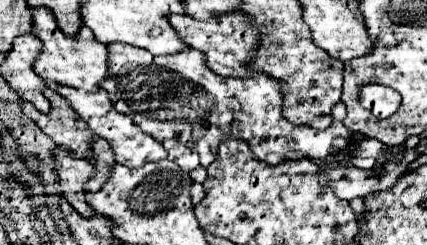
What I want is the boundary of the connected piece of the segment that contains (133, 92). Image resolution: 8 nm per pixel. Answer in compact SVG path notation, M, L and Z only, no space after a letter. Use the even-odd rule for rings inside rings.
M109 45L109 77L101 83L117 111L129 115L145 133L157 141L177 139L197 151L201 165L217 159L217 145L229 135L249 141L257 159L279 165L291 151L303 151L313 161L323 161L332 149L335 137L351 139L343 121L333 121L327 129L293 125L283 117L283 83L273 77L223 79L207 67L205 55L197 49L185 49L175 55L153 57L133 45Z

